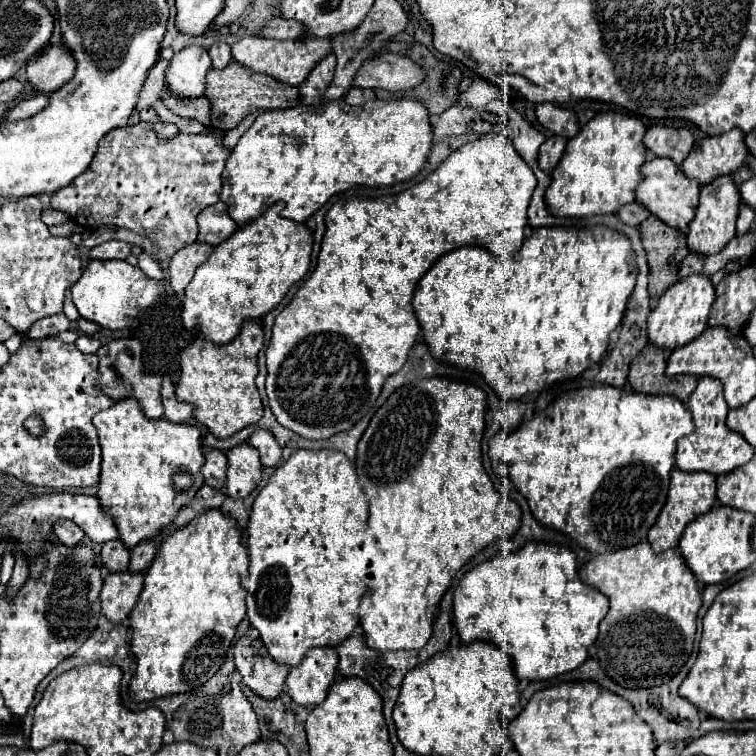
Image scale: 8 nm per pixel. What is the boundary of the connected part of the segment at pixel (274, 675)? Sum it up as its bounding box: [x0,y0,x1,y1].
[233,626,289,698]

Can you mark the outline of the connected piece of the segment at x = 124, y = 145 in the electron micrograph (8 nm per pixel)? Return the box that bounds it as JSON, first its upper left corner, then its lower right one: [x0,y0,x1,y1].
[51,122,231,264]

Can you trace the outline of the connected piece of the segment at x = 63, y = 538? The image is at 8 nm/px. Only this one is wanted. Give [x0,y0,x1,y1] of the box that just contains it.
[53,520,85,546]

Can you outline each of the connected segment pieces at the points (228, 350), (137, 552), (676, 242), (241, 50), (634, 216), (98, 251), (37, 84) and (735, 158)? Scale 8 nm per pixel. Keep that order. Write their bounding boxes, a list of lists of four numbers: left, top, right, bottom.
[[177,320,263,438],[129,540,157,572],[641,216,689,302],[231,36,331,86],[617,202,649,226],[91,240,129,260],[27,44,75,94],[681,128,747,184]]

